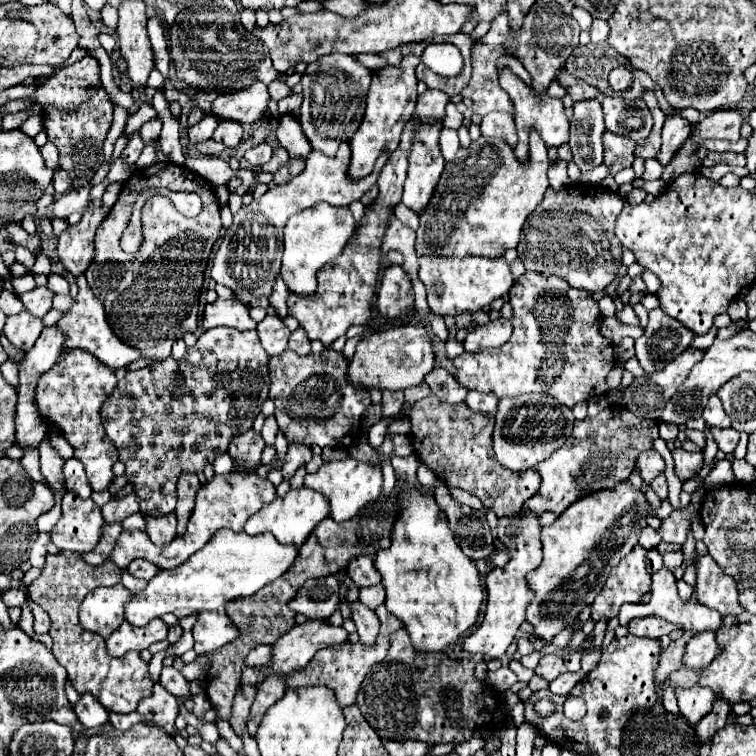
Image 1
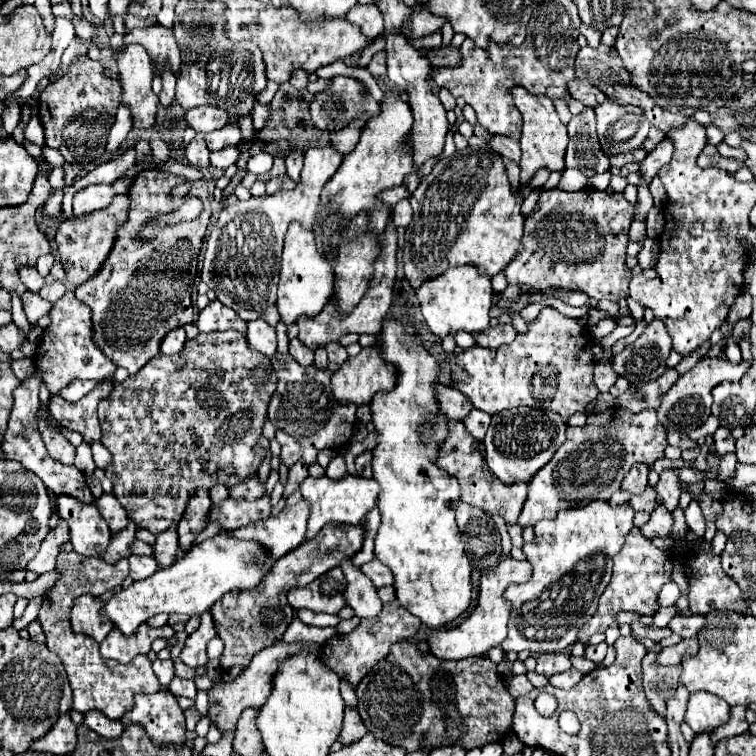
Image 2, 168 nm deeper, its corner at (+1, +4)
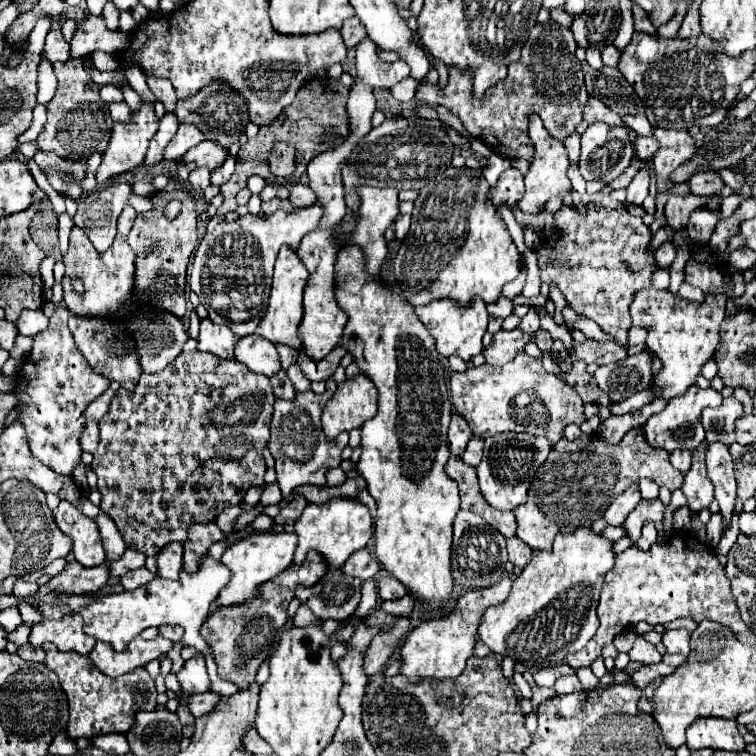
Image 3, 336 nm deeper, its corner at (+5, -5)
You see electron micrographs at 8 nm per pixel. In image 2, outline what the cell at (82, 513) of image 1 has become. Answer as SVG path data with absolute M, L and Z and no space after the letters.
M59 495L59 515L69 525L73 551L87 557L101 557L109 545L111 529L99 515L95 503L83 503L71 495Z

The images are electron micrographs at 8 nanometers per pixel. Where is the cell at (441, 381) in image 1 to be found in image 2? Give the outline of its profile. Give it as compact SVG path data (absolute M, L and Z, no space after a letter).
M433 385L435 391L435 399L439 401L441 411L451 417L451 419L463 419L469 411L471 411L471 401L459 393L459 389L455 387L447 387L447 385Z

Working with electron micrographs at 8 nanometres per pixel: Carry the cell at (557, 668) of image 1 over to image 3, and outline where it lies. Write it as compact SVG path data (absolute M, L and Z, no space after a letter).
M559 664L559 666L549 666L549 668L543 668L539 672L533 674L537 686L541 688L553 688L555 680L561 678L561 676L567 676L567 674L575 674L575 670L571 670L571 666L567 664Z

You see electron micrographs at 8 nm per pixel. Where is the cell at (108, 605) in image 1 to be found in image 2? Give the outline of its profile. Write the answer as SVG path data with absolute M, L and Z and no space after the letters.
M81 595L75 599L75 605L71 609L71 627L75 633L91 635L95 641L103 641L113 627L113 621L101 613L103 601L95 595Z

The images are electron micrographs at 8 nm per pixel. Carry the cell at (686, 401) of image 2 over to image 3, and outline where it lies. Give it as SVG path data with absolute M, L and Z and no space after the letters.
M693 386L693 390L687 392L685 396L669 400L663 412L651 416L647 420L647 424L643 426L643 436L645 436L647 444L653 446L653 448L663 448L667 452L685 448L685 450L693 452L699 446L699 442L705 440L705 430L703 430L703 426L699 422L699 416L703 412L703 408L707 408L707 406L715 408L719 404L721 404L721 394L719 392L715 392L713 388L701 390L699 386Z

